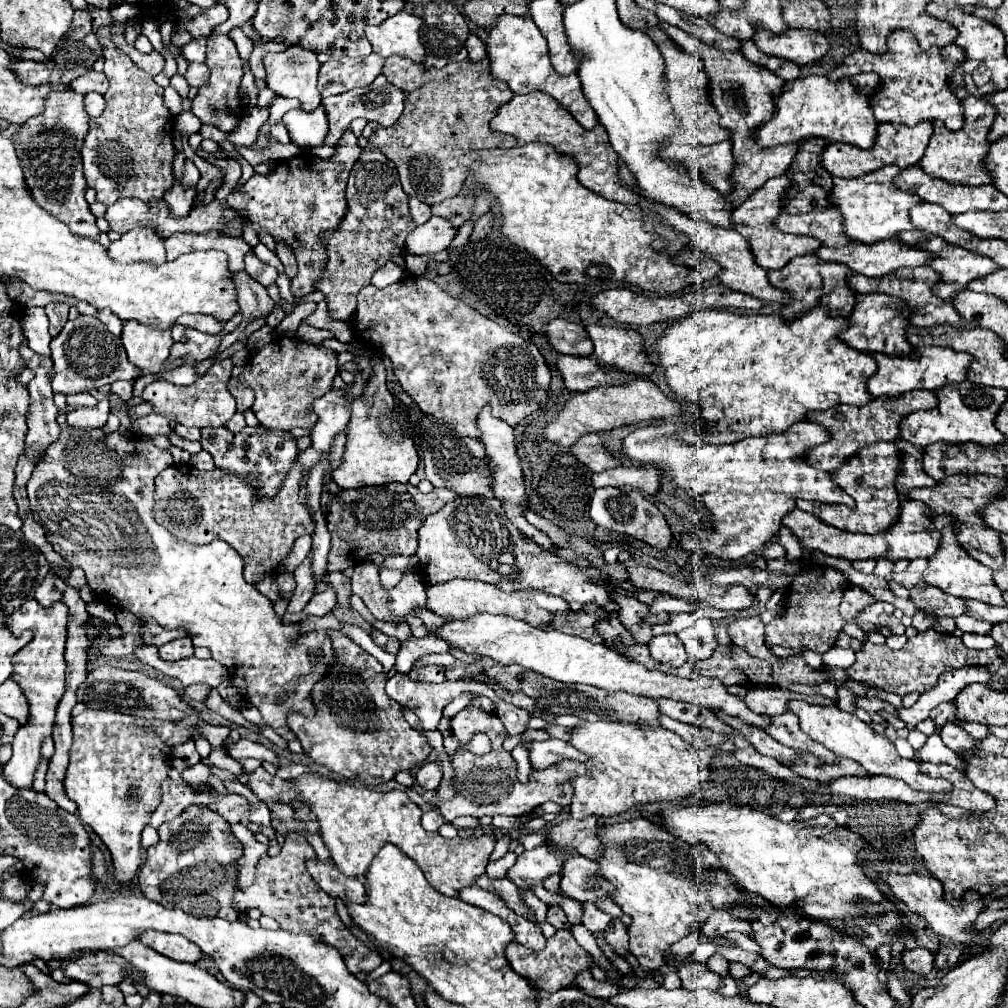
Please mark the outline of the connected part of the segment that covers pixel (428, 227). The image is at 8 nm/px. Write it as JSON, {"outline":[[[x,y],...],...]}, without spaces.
{"outline":[[[432,216],[426,224],[416,226],[406,238],[406,252],[408,254],[426,254],[434,256],[450,246],[456,236],[456,228],[452,228],[444,218]]]}

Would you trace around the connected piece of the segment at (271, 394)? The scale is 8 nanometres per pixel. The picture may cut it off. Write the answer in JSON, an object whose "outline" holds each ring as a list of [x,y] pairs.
{"outline":[[[282,337],[258,350],[246,362],[242,374],[238,376],[240,384],[246,384],[254,390],[254,406],[258,422],[270,430],[290,430],[294,426],[312,428],[318,416],[308,412],[312,402],[332,390],[332,380],[338,372],[336,352],[328,348],[318,348],[314,344],[294,337]]]}

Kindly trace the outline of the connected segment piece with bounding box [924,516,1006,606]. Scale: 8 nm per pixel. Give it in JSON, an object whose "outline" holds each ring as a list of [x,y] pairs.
{"outline":[[[940,516],[934,518],[934,524],[940,524],[940,534],[942,534],[942,542],[938,552],[928,560],[928,568],[926,568],[926,576],[924,582],[932,584],[936,588],[940,588],[946,594],[952,596],[960,596],[960,598],[972,598],[972,600],[980,600],[986,604],[996,604],[996,606],[1006,606],[1006,602],[1002,600],[1002,592],[1000,588],[994,584],[992,580],[992,570],[986,568],[984,564],[980,564],[978,560],[974,560],[972,556],[966,554],[966,550],[958,544],[954,530],[950,528],[950,518],[948,516]]]}

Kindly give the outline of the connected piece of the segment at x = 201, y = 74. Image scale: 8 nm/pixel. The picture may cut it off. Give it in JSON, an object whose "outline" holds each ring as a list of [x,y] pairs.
{"outline":[[[190,64],[184,76],[186,76],[190,86],[202,86],[208,80],[210,70],[206,68],[206,64]]]}

